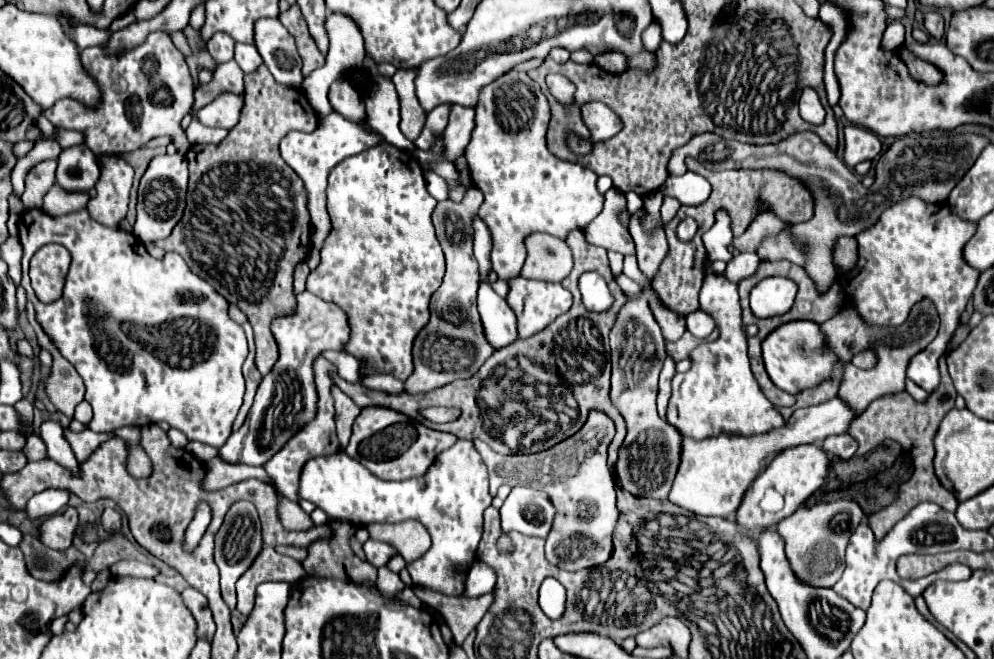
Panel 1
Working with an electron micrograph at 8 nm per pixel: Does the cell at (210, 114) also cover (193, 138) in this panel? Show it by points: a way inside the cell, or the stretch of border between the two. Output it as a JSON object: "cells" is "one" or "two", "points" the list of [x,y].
{"cells":"two","points":[[194,118],[198,119],[198,122],[200,122],[200,124],[203,124],[204,126],[226,129],[228,131]]}

